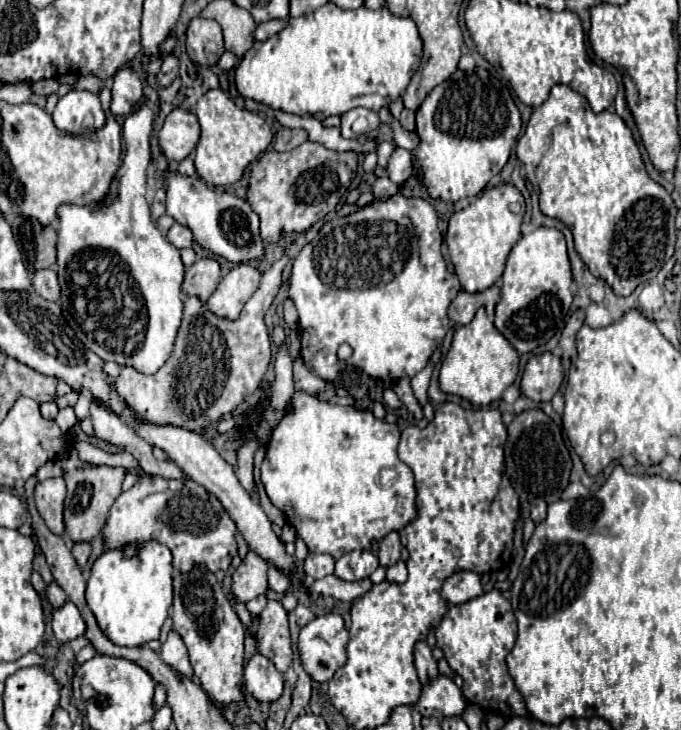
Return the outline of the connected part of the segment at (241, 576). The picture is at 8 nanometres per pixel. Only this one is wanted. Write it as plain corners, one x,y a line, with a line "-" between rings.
248,552
248,556
242,560
242,564
236,568
232,576
230,596
246,604
248,600
264,594
268,588
266,570
268,570
268,562
264,562
254,552

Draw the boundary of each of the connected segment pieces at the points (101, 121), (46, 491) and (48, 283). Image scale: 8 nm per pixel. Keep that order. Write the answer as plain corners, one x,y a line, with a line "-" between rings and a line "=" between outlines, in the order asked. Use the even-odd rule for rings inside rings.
70,90
64,98
60,98
52,118
56,128
64,132
80,132
86,120
92,122
90,130
100,130
108,120
98,96
86,90
=
48,478
44,482
38,482
34,496
38,512
44,518
46,526
54,534
64,534
64,522
62,522
62,510
66,498
64,478
=
46,268
46,270
40,270
34,274
34,292
50,302
60,300
60,284
58,284
58,276
52,268

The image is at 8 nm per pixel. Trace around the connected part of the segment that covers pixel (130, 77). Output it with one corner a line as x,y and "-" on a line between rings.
120,68
112,78
112,114
130,114
142,100
142,80
134,68

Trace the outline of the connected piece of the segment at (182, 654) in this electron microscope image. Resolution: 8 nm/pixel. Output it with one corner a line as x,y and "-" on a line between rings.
172,632
168,634
168,640
162,644
160,656
174,670
178,670
180,674
192,678
192,666
188,662
188,652
186,652
186,646
184,646
184,642
178,634
172,634

